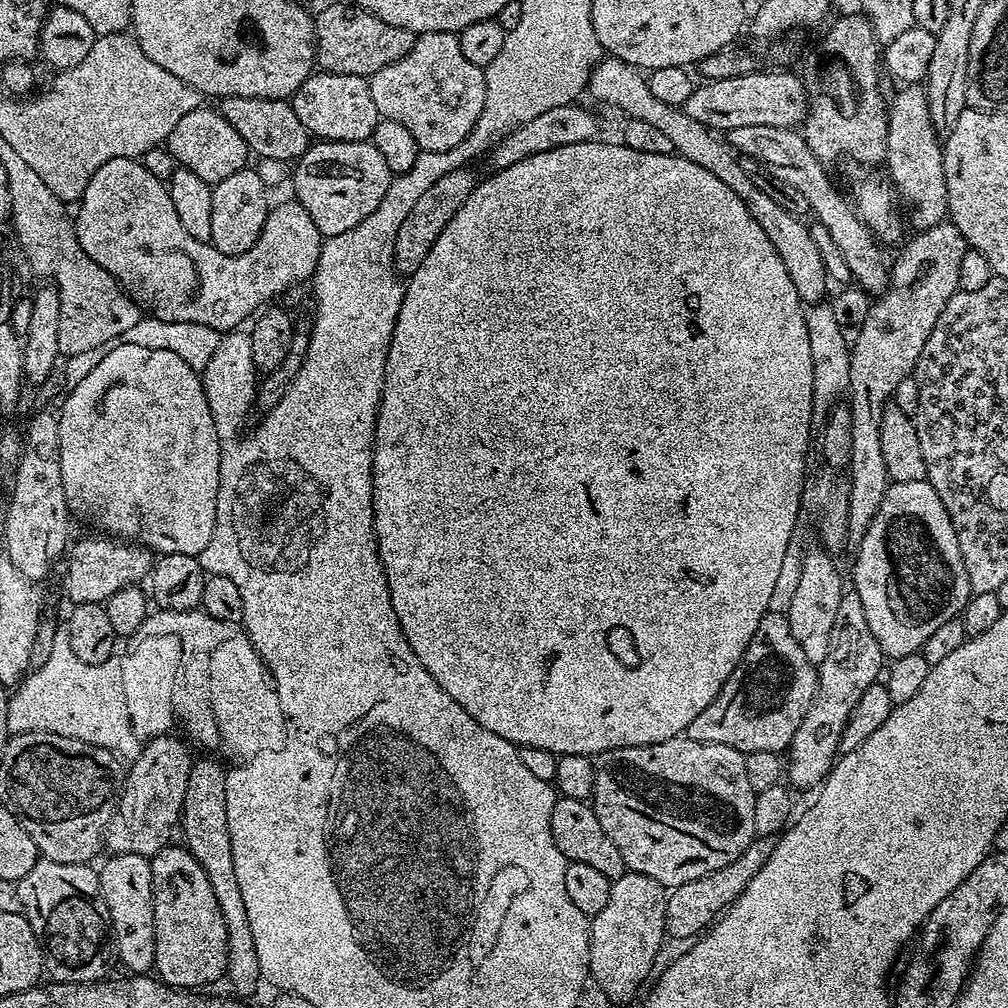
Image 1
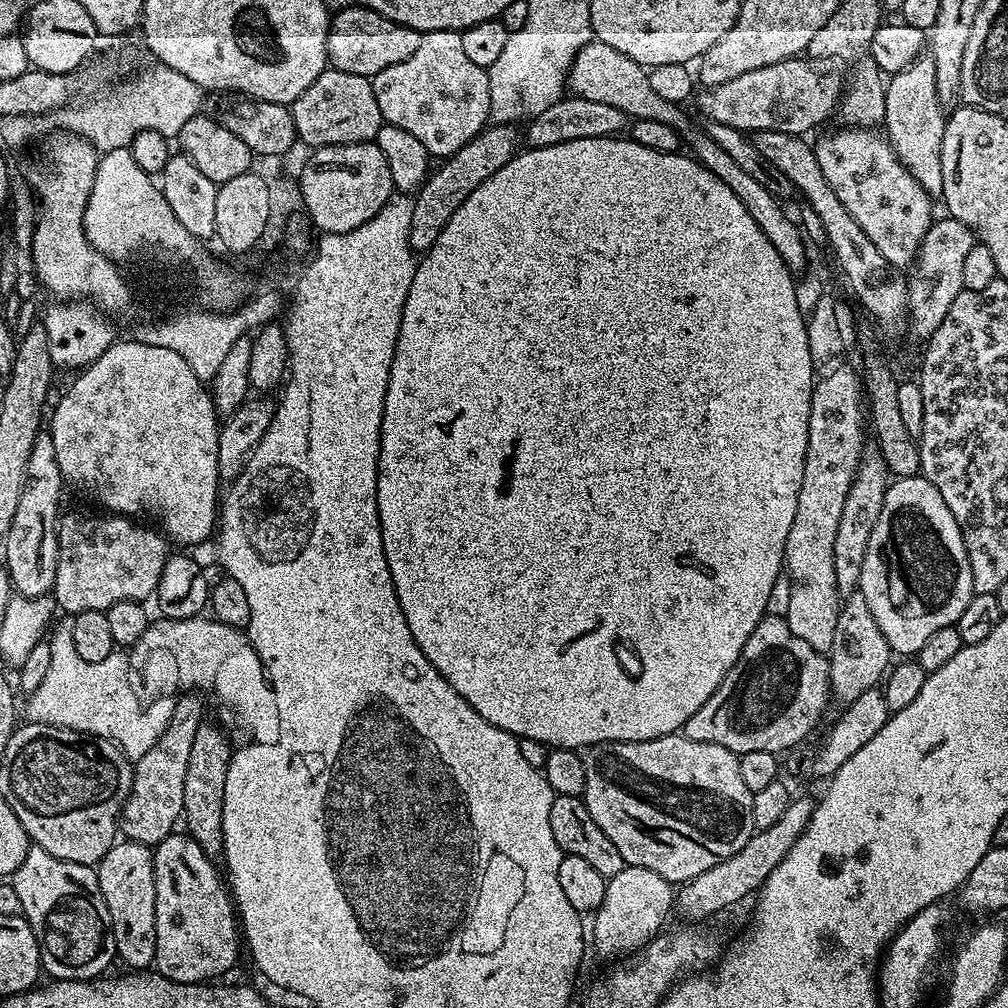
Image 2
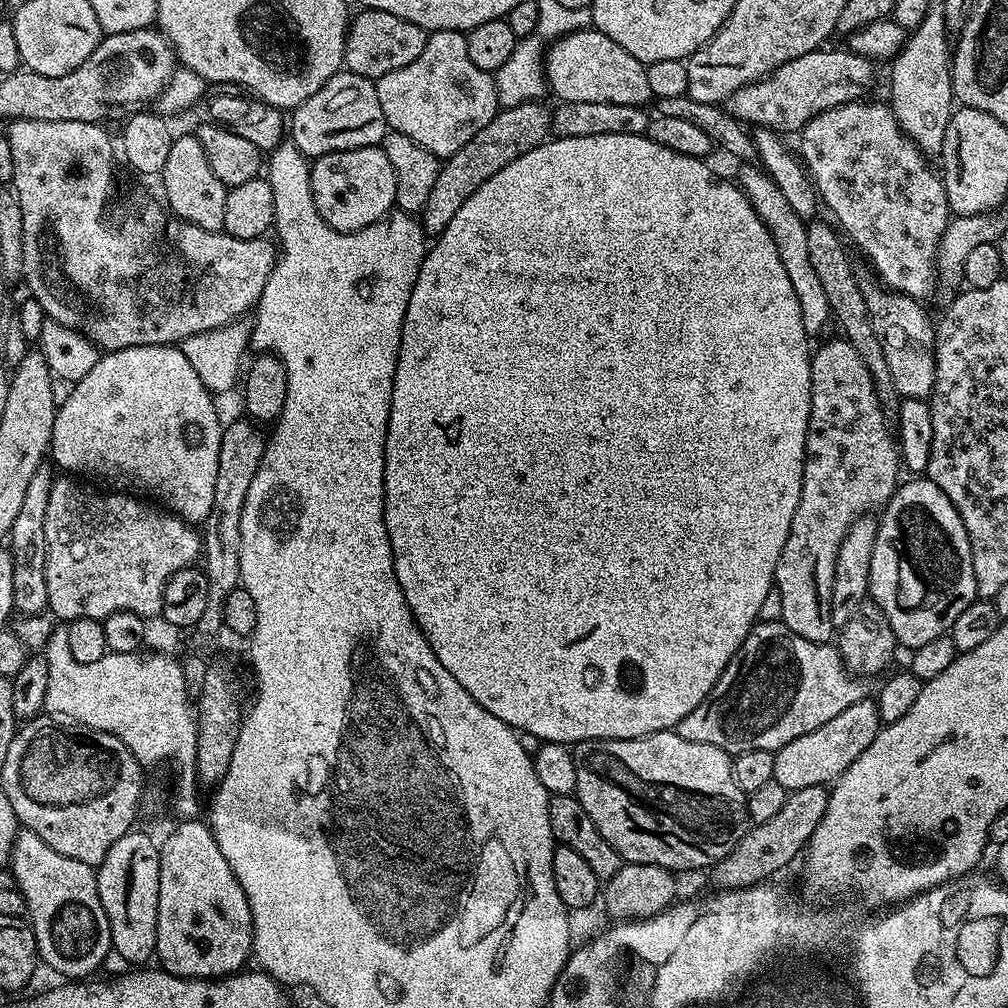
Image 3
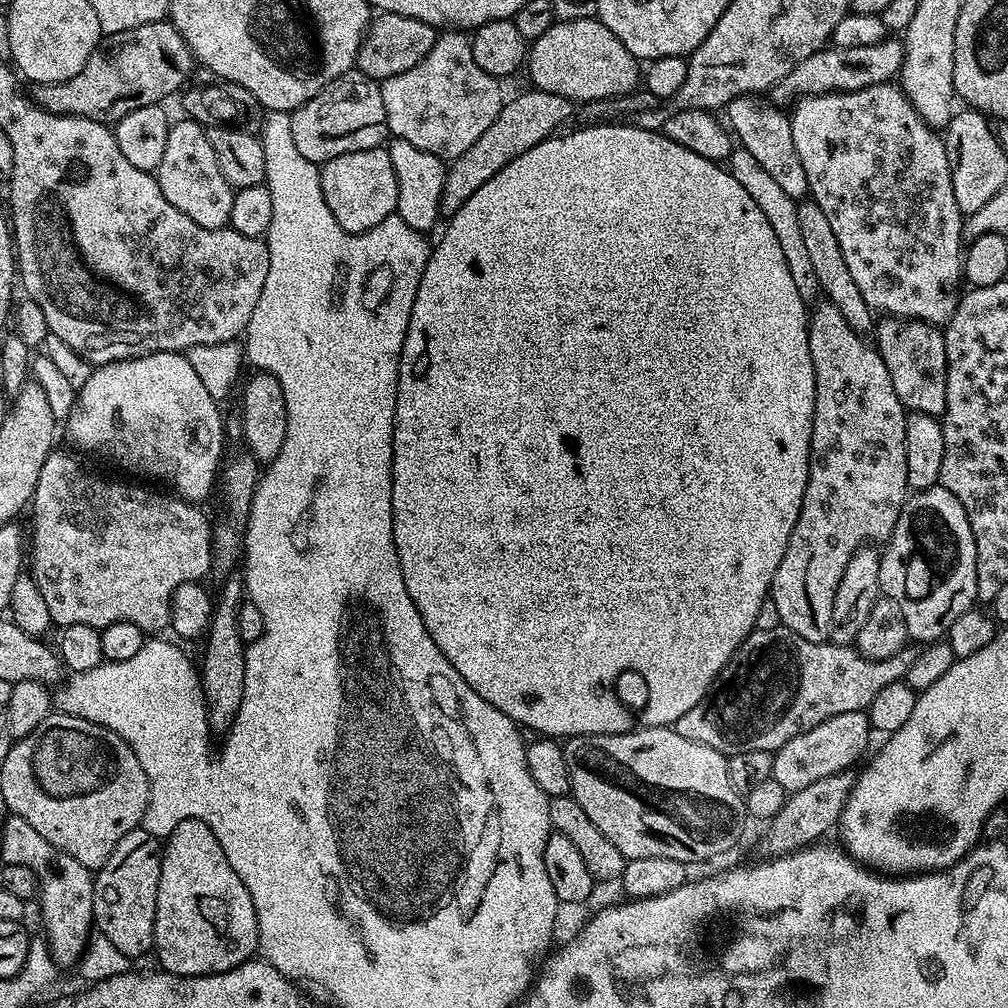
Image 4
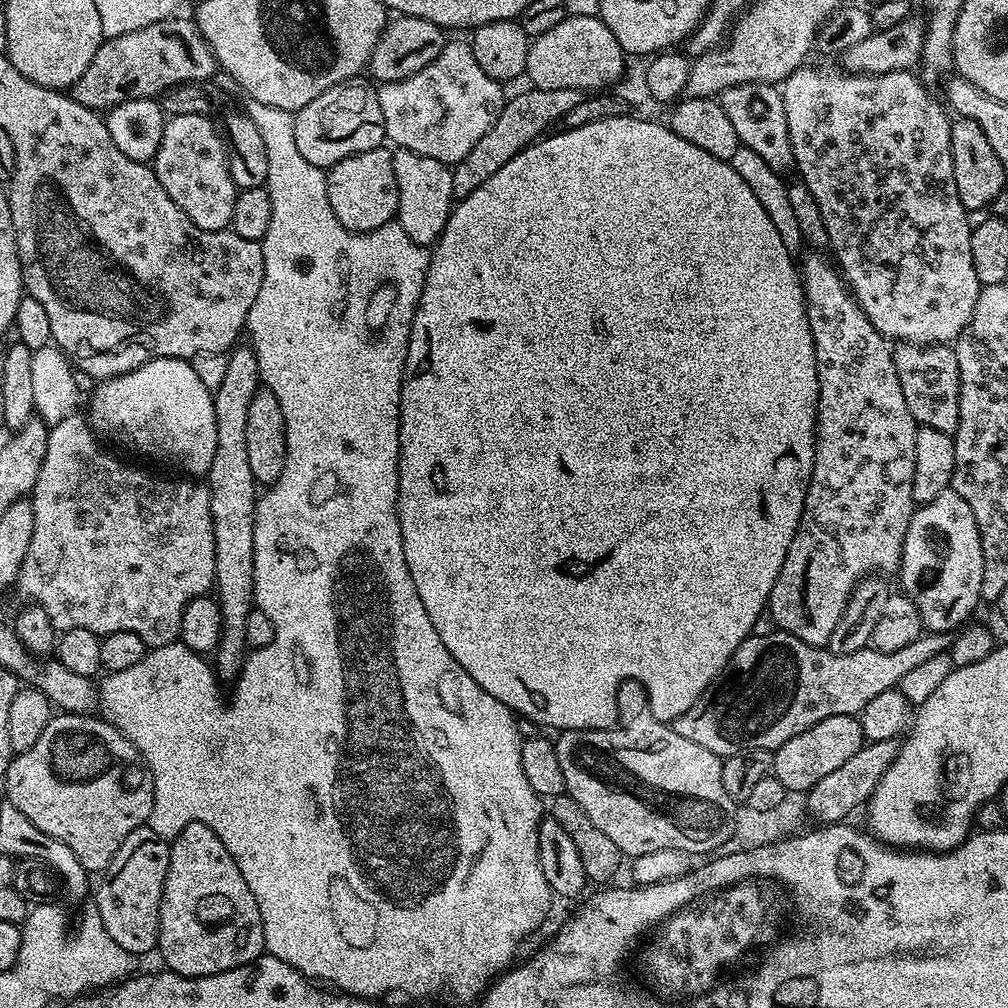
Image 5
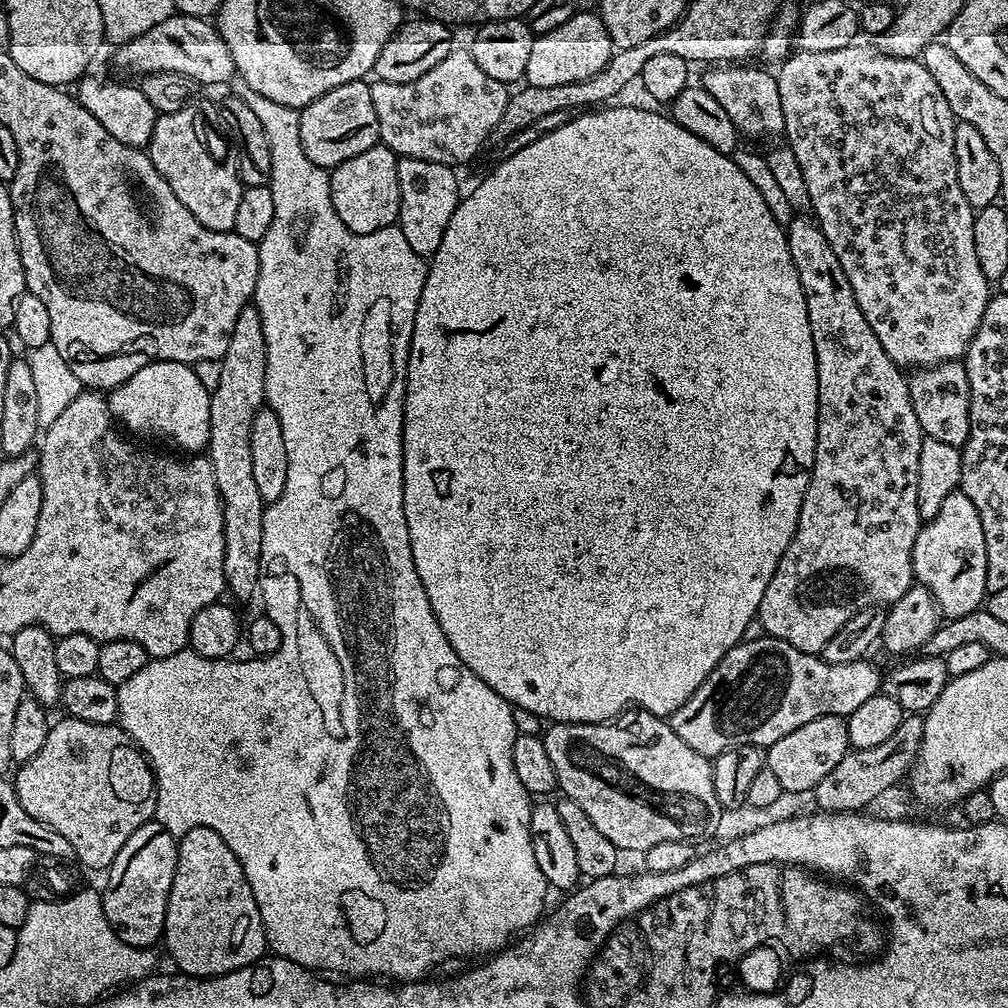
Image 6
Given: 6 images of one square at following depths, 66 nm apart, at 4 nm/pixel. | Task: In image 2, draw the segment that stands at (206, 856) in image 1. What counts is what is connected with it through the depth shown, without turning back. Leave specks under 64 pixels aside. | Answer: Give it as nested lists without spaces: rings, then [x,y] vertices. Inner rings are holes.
[[[202,722],[194,734],[194,743],[190,746],[190,762],[186,762],[186,782],[184,783],[184,814],[182,824],[187,835],[190,835],[202,846],[208,856],[216,858],[223,853],[224,835],[222,834],[222,802],[226,794],[226,778],[230,770],[234,744],[228,741],[228,736],[216,724]]]

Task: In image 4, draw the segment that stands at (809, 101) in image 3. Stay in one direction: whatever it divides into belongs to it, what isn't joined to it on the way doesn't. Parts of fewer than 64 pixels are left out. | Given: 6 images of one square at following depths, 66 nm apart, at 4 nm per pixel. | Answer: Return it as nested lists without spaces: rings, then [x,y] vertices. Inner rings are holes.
[[[886,38],[874,46],[825,46],[819,52],[810,54],[810,58],[798,62],[798,66],[794,66],[794,70],[790,70],[790,74],[786,74],[786,78],[782,78],[771,89],[770,96],[773,96],[771,99],[777,105],[788,106],[801,96],[821,96],[824,92],[853,92],[866,86],[887,84],[899,77],[903,61],[904,42],[900,38]]]

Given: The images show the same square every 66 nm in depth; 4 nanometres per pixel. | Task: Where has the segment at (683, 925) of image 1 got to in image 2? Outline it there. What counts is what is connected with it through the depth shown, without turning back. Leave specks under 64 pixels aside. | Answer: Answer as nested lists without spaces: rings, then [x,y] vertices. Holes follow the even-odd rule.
[[[797,795],[786,810],[786,814],[782,814],[782,818],[774,822],[774,826],[753,831],[750,842],[746,842],[746,846],[742,846],[738,854],[730,854],[730,858],[718,862],[718,866],[710,866],[710,870],[698,874],[698,878],[679,885],[675,893],[675,911],[677,913],[680,911],[688,922],[708,920],[711,916],[718,915],[723,908],[732,908],[739,900],[759,893],[760,887],[764,885],[774,866],[778,866],[782,858],[786,858],[790,846],[794,846],[794,842],[798,842],[798,838],[806,830],[813,807],[814,800],[808,796]]]

